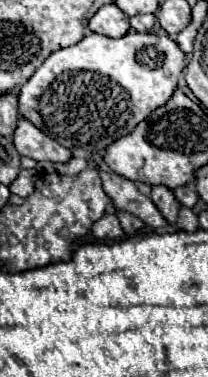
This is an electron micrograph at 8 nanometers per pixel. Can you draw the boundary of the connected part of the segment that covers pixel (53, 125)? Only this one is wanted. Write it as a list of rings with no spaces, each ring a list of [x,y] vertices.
[[[130,29],[124,37],[110,39],[106,35],[88,33],[80,43],[54,51],[36,69],[28,83],[22,85],[18,99],[24,99],[24,107],[20,109],[20,115],[48,137],[68,147],[72,153],[80,153],[84,149],[90,157],[102,157],[106,155],[106,147],[132,133],[134,127],[142,123],[154,109],[166,105],[166,101],[178,89],[178,77],[184,67],[186,53],[168,35],[140,33]]]

